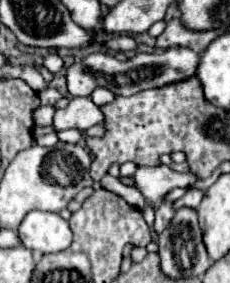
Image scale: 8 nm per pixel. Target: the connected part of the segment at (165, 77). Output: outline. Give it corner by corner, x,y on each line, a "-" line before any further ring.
169,48
169,50
157,50
151,54
137,54
125,62
119,62
115,56
97,52
89,54
85,60
75,62
67,68
67,88
71,96
91,96
91,92
97,86
103,86
117,96
133,96
147,88
159,88
171,82
187,80
195,74
199,62
199,54
195,54
191,48

